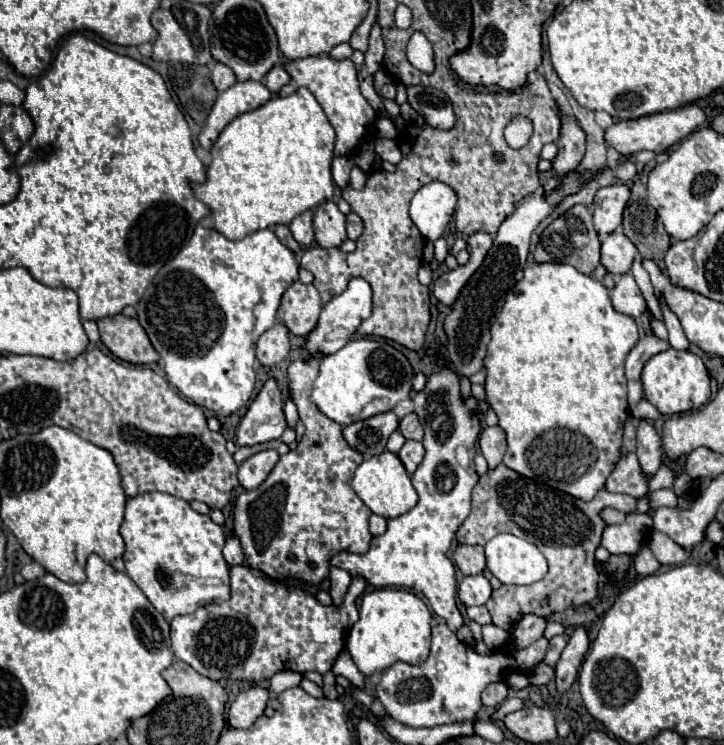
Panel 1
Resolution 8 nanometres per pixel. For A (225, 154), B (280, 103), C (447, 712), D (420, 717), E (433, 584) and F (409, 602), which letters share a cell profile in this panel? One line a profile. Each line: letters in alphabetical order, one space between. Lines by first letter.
A B
C D
E
F

